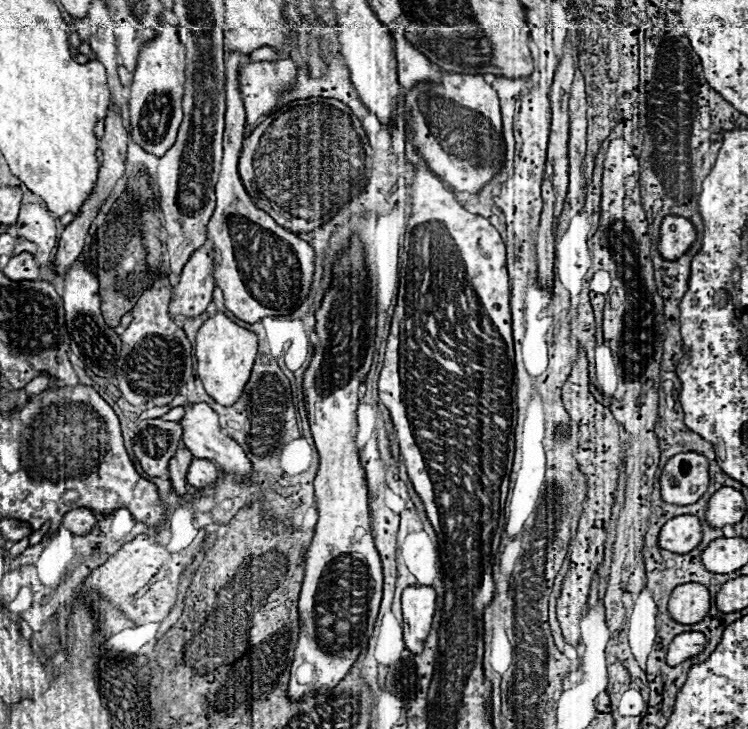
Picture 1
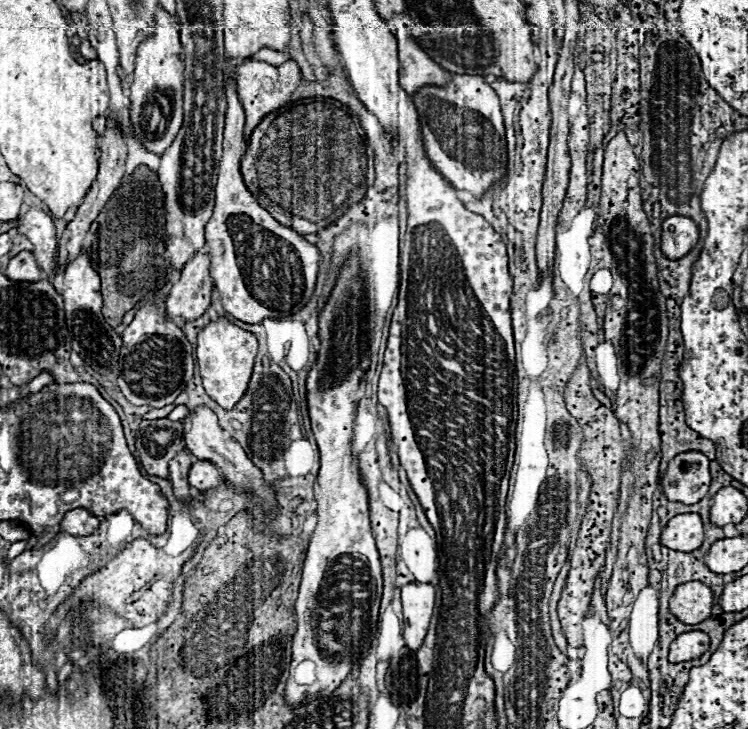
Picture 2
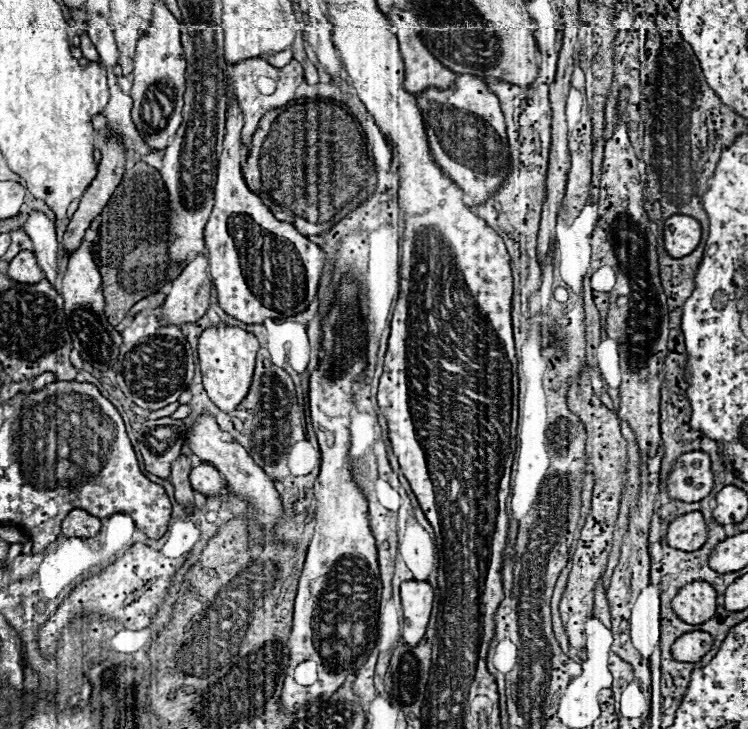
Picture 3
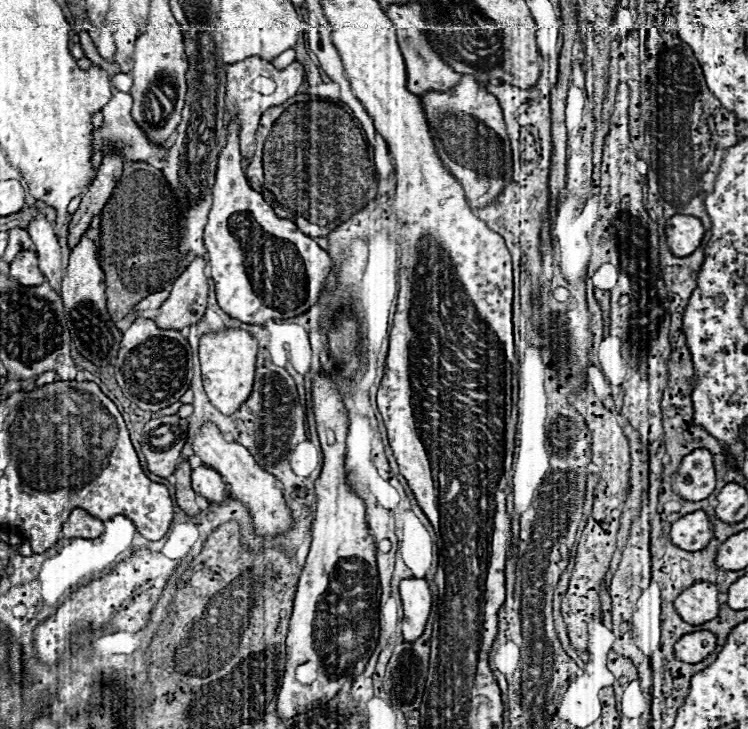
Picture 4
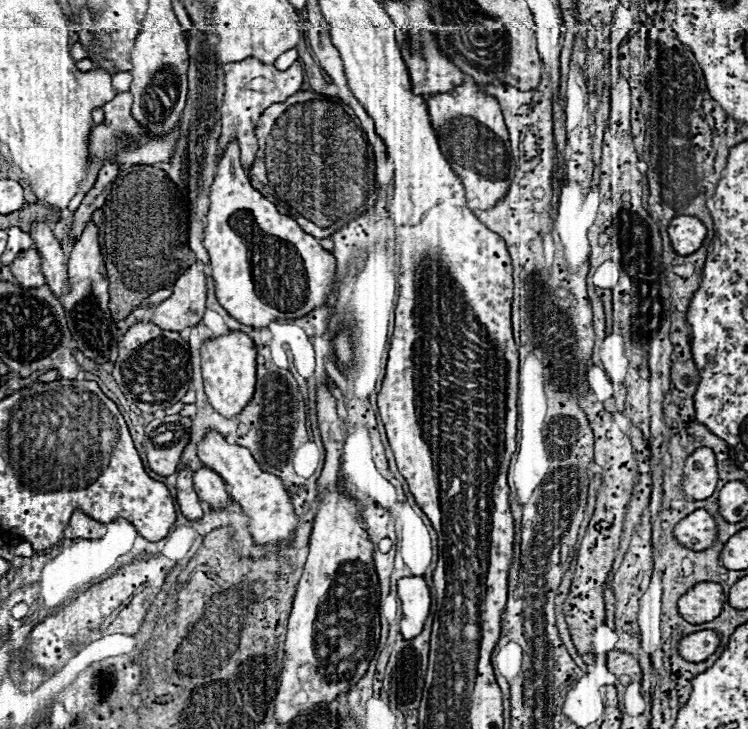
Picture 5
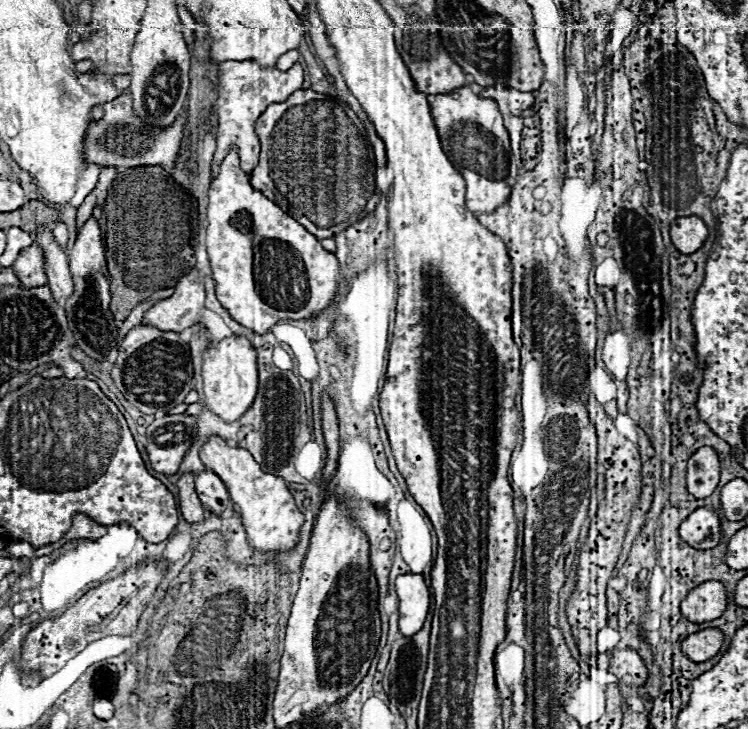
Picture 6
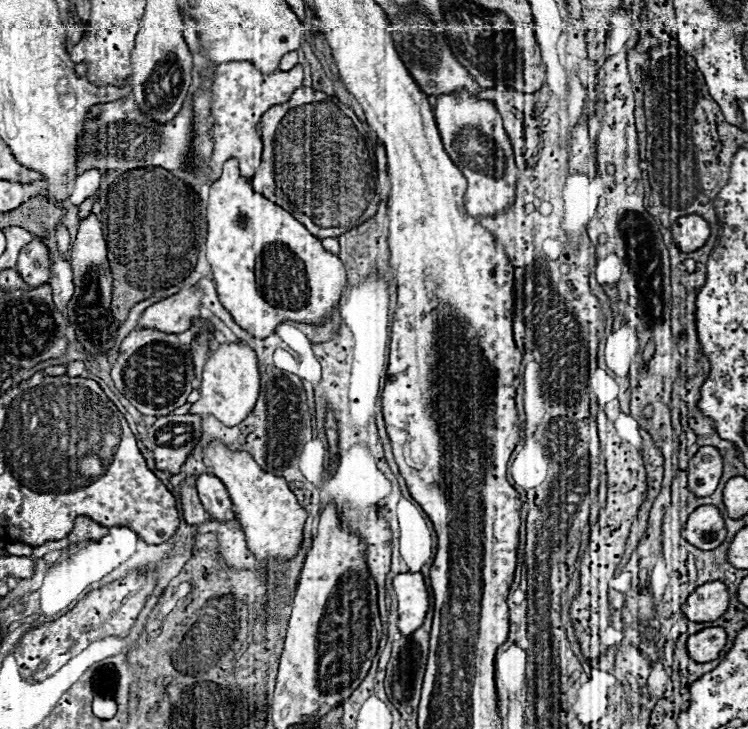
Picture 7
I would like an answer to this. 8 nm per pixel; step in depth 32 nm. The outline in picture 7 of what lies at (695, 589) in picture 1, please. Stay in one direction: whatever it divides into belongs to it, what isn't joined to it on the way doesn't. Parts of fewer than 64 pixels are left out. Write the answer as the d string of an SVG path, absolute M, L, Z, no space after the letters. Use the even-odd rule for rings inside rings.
M716 580L698 586L682 604L682 612L690 622L714 622L728 610L728 604L728 588Z

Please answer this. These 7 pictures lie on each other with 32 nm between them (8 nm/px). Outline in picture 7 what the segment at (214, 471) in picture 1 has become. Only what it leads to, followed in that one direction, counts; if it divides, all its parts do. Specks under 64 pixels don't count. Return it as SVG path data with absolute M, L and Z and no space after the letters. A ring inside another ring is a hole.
M202 474L196 478L196 488L198 496L208 510L208 514L216 520L228 520L232 516L232 502L230 496L224 488L224 484L212 476L212 474Z

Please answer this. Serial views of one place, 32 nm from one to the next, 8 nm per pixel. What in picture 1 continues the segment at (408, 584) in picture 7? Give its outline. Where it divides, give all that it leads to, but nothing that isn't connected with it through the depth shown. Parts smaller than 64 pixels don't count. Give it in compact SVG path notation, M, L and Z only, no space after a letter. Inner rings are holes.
M406 588L402 594L402 616L404 616L404 642L412 654L422 654L426 638L432 628L436 612L434 588Z

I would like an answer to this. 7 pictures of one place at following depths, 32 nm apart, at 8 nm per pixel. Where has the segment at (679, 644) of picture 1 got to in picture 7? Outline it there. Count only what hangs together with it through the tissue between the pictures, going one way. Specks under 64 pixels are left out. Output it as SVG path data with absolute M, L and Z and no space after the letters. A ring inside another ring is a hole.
M706 628L700 630L686 640L688 656L696 662L710 662L714 660L726 644L726 632L722 628Z

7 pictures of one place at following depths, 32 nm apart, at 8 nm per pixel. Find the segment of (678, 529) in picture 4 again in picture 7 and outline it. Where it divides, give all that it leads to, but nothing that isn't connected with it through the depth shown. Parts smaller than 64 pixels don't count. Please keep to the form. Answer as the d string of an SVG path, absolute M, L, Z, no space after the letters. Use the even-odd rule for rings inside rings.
M714 506L696 508L682 526L682 538L700 550L712 550L726 538L722 514Z

